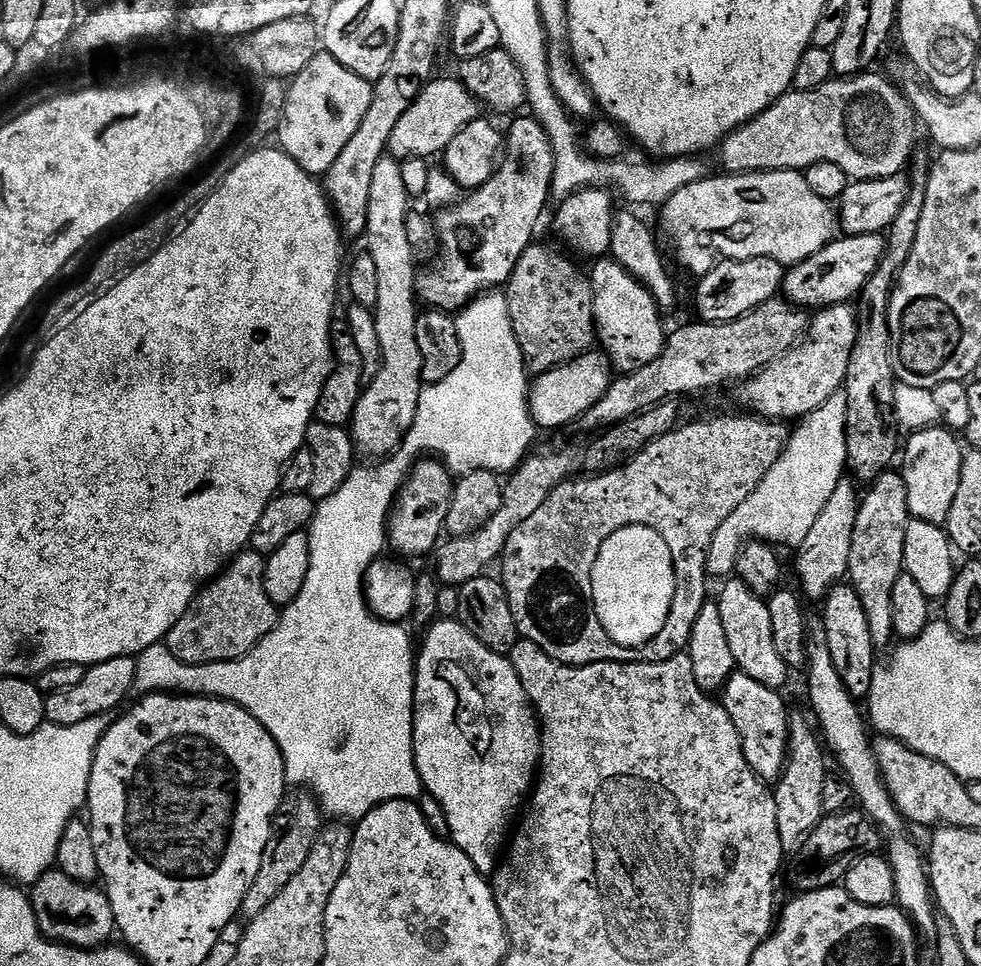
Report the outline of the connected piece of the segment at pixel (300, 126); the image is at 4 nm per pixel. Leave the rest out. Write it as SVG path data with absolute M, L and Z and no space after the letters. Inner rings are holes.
M317 52L310 66L302 74L291 77L288 84L288 97L284 121L278 133L279 147L302 170L317 178L334 166L350 138L362 126L366 110L370 110L373 85L358 74L346 70L329 52Z

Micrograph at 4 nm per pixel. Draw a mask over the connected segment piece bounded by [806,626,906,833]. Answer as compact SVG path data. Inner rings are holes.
M820 626L813 627L810 632L806 675L808 700L812 703L817 718L820 719L819 731L822 733L823 743L829 753L836 752L836 760L841 768L839 771L852 784L852 795L858 801L859 807L864 815L875 821L885 833L902 831L906 826L906 820L892 801L888 787L884 785L884 776L880 773L873 741L871 739L868 741L869 725L865 717L864 720L860 717L860 708L856 705L859 704L857 697L852 696L850 690L846 690L842 674L838 674L838 666L834 664L834 658L830 654L828 638Z

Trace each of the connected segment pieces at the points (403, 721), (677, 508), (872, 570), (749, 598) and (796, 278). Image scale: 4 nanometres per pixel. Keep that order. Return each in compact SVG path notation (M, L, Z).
M493 290L477 296L471 304L460 309L456 316L456 325L458 326L458 338L462 342L462 362L458 362L458 370L454 370L454 374L449 374L447 378L442 378L442 382L421 387L414 422L405 434L404 441L400 443L399 448L391 456L381 459L379 462L364 462L368 464L362 465L363 463L361 463L359 466L353 467L346 482L342 482L339 490L330 498L317 503L316 512L312 515L312 523L307 529L308 541L310 542L310 570L306 574L306 582L302 582L302 590L298 594L298 598L294 598L294 602L287 605L279 613L276 629L270 634L266 634L266 638L259 640L255 648L250 649L240 660L219 660L213 664L183 664L178 658L174 658L174 654L170 654L167 643L164 642L150 646L145 652L141 652L135 657L135 691L137 693L183 694L185 696L207 696L217 700L229 700L232 704L239 704L254 718L258 718L258 722L272 735L282 754L287 783L311 792L319 800L321 809L327 815L329 812L332 818L340 822L358 822L367 812L374 810L380 804L391 800L415 801L422 792L420 775L416 769L416 759L414 758L414 746L412 745L412 707L414 706L414 686L416 685L414 644L412 648L412 640L408 637L404 626L396 622L379 620L378 617L372 615L367 602L364 601L364 576L368 573L368 567L375 560L381 559L383 552L380 551L386 548L388 517L400 489L417 461L429 454L435 454L442 458L445 467L453 474L473 472L475 468L497 474L511 474L524 461L524 457L529 455L530 449L533 447L531 444L535 442L536 435L538 435L538 429L532 421L532 415L528 409L530 373L526 367L522 350L518 346L518 338L514 338L514 326L510 322L507 295L503 291Z
M755 414L743 415L716 416L713 420L696 420L693 424L681 423L670 434L650 442L650 446L642 449L627 464L610 472L589 475L589 480L569 478L553 490L550 498L538 506L537 512L531 518L526 518L526 522L522 522L514 534L510 534L498 564L510 610L514 610L516 629L523 639L537 644L560 664L579 666L608 660L606 636L592 614L594 570L598 566L598 554L604 550L604 546L616 534L642 520L644 524L662 530L664 536L668 534L668 542L672 544L678 560L680 588L668 626L646 652L646 664L669 660L687 649L694 622L698 622L698 614L706 603L707 596L704 595L710 583L708 551L714 542L714 534L718 534L718 526L722 526L722 522L726 522L726 518L730 518L730 514L734 514L734 510L738 510L738 506L742 506L742 502L746 502L746 498L758 490L758 482L770 474L770 466L778 462L790 435L783 423Z
M896 470L884 472L878 479L872 481L860 501L858 518L854 524L854 538L850 542L850 566L847 574L852 588L858 590L858 596L862 598L862 608L866 610L866 622L870 622L870 638L880 650L884 650L884 647L896 636L894 630L894 582L898 582L898 578L904 572L906 526L909 519L906 482L903 475Z
M739 578L729 579L725 584L728 585L721 590L718 603L722 626L726 629L726 638L730 641L730 651L734 653L737 669L754 678L756 682L762 682L767 688L783 689L790 669L782 654L778 654L778 646L774 644L774 625L770 622L767 603Z
M883 235L837 238L801 264L791 265L784 274L783 299L801 310L819 310L855 301L860 291L880 268L886 251Z

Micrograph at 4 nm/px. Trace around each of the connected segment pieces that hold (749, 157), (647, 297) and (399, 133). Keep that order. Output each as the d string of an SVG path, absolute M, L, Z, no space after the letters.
M875 71L861 72L859 76L833 78L821 88L809 92L789 90L771 108L731 132L719 145L720 164L725 173L741 172L799 172L818 162L834 162L846 170L849 181L885 180L901 175L913 163L918 121L904 93L887 75L875 76Z
M600 258L590 268L592 297L594 298L594 318L598 344L617 373L627 374L650 366L664 353L666 327L660 319L660 307L652 295L631 276L618 261Z
M433 78L428 85L420 90L420 95L412 101L410 110L406 110L398 126L394 126L394 134L390 134L388 152L397 160L403 162L410 158L428 160L432 156L439 157L450 146L453 140L466 126L475 120L481 119L482 105L476 100L470 90L459 78L440 80Z

